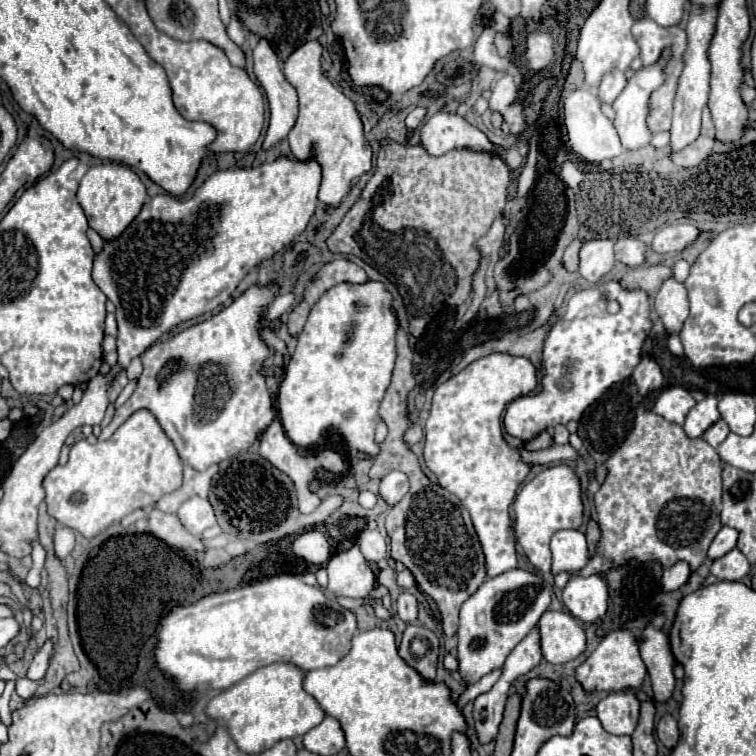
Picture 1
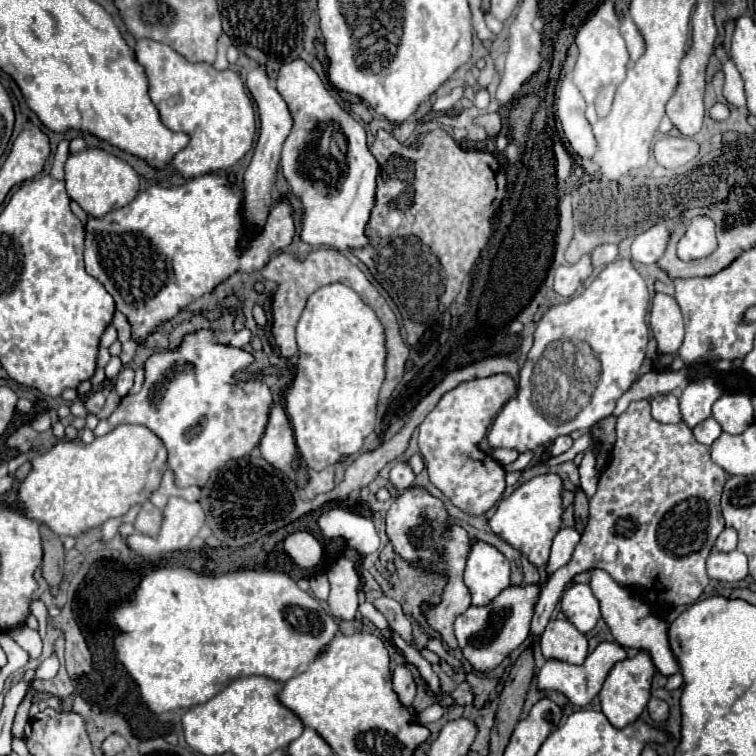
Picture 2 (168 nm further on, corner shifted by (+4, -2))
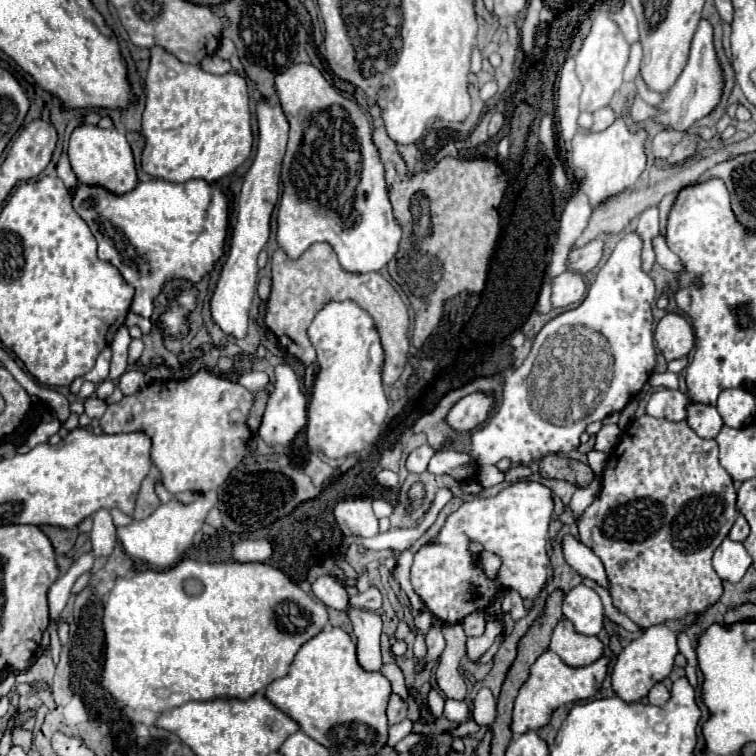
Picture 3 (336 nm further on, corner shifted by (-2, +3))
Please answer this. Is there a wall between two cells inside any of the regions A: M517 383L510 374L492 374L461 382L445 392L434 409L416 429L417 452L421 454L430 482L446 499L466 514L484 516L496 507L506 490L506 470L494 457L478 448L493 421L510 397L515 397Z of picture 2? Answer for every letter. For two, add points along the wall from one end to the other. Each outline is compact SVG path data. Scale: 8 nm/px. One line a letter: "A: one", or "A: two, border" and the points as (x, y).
A: one

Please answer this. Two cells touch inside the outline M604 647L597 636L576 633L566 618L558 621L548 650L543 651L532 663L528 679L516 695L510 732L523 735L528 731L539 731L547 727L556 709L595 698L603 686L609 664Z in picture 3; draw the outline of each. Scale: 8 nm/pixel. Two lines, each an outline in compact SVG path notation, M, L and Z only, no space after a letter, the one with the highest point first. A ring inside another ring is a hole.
M566 618L558 621L549 648L569 667L586 667L605 656L604 644L597 636L580 635Z
M550 648L543 651L532 663L528 679L520 686L518 695L516 695L510 732L523 735L528 731L539 731L547 727L556 709L595 698L605 681L608 664L609 660L603 656L586 667L569 667Z

